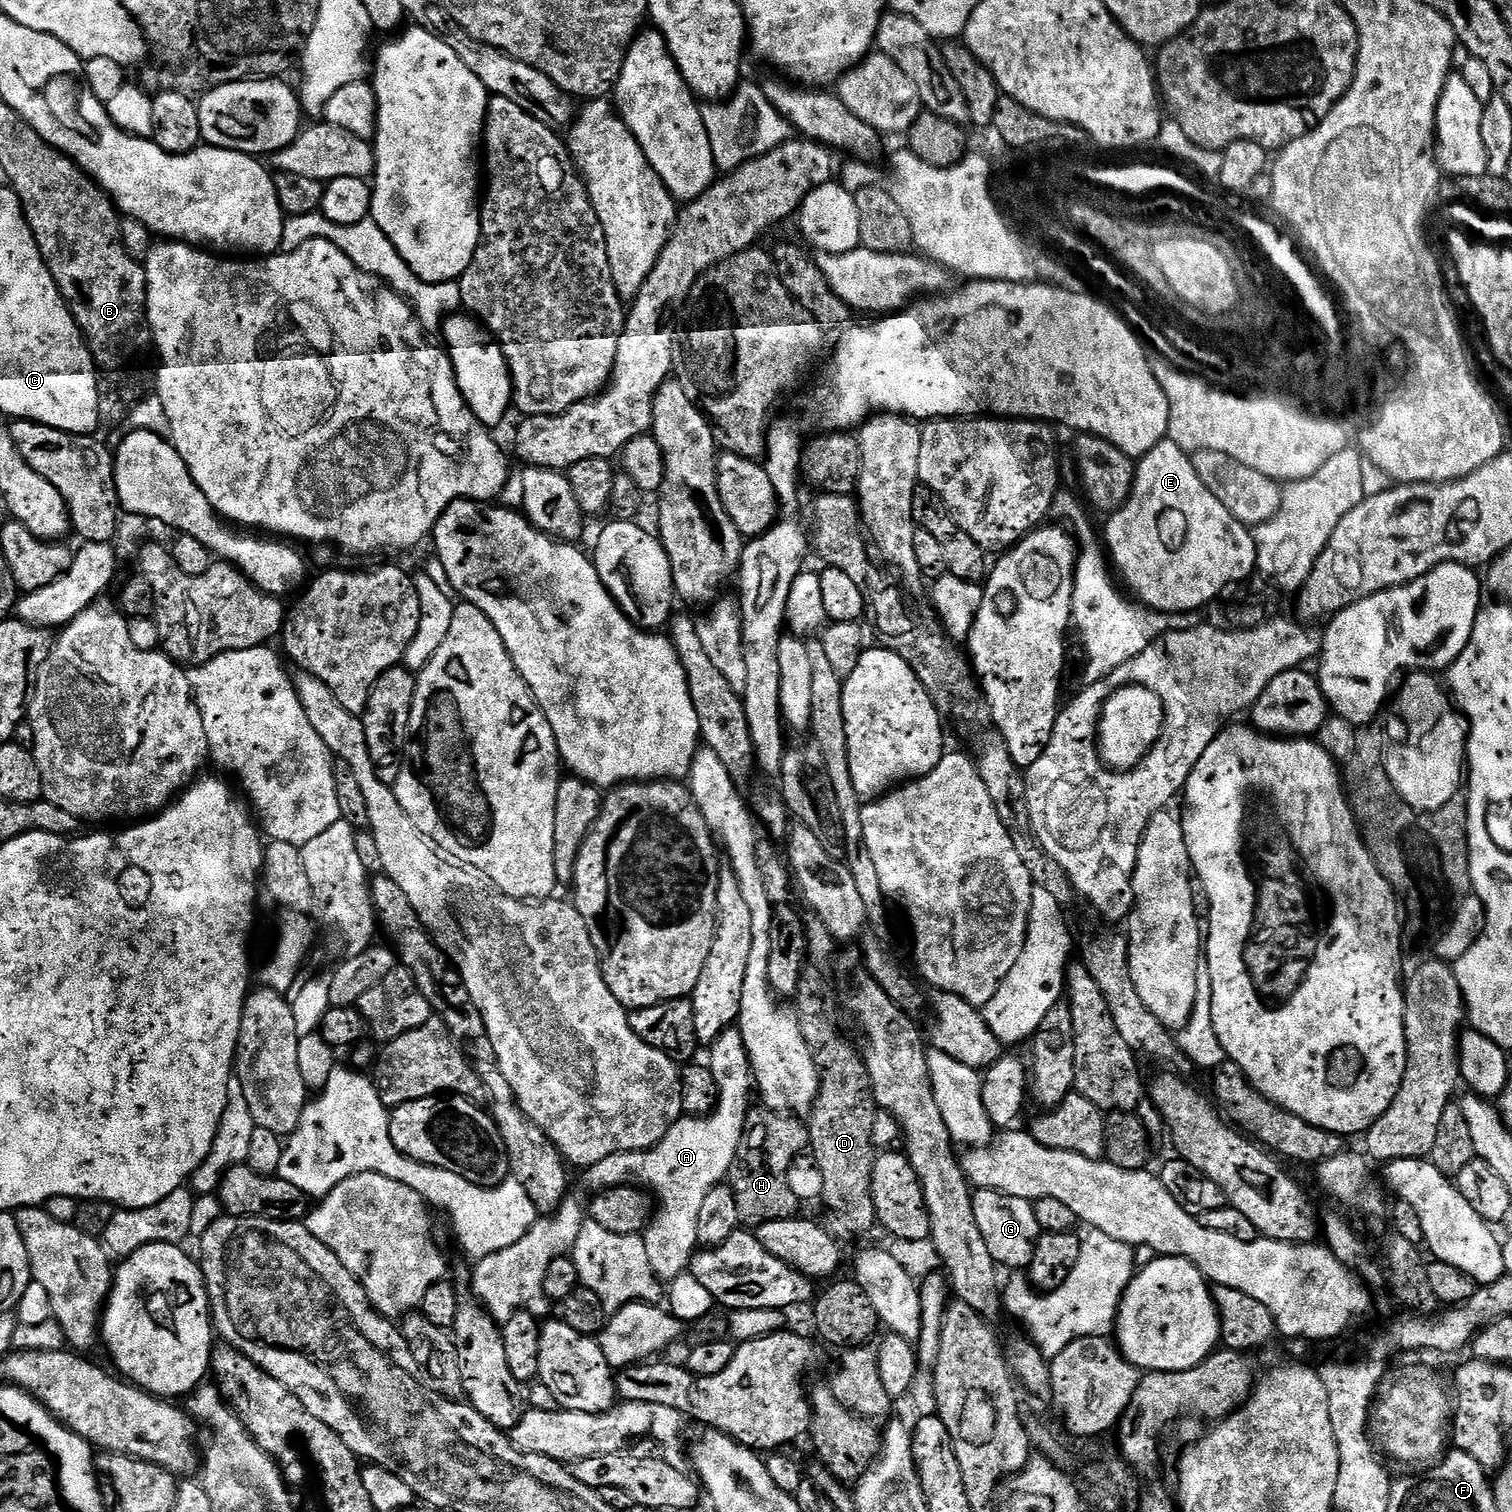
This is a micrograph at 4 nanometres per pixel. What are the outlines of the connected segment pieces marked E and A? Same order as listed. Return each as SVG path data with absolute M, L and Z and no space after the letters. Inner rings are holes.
M1166 438L1162 442L1158 442L1158 446L1154 446L1154 450L1150 450L1146 455L1139 457L1132 496L1121 508L1111 513L1107 520L1108 525L1104 528L1104 536L1102 532L1102 540L1106 545L1107 555L1114 565L1115 571L1116 568L1120 571L1121 578L1128 583L1129 590L1133 592L1131 595L1139 603L1146 608L1154 608L1157 612L1196 612L1211 604L1219 596L1223 588L1229 588L1232 584L1247 581L1257 571L1255 538L1250 531L1249 525L1238 522L1238 518L1234 518L1234 514L1230 514L1230 510L1226 510L1226 506L1222 506L1222 502L1218 502L1218 498L1214 498L1214 494L1210 494L1210 490L1206 490L1202 478L1198 478L1198 470L1194 470L1191 455L1183 452L1170 439Z
M739 1027L727 1028L722 1035L707 1049L706 1063L714 1074L714 1082L718 1082L718 1106L708 1116L683 1115L680 1121L652 1148L641 1152L623 1152L622 1154L610 1154L610 1158L602 1158L594 1166L590 1166L584 1173L584 1180L592 1187L592 1190L605 1188L623 1188L635 1186L647 1190L654 1197L655 1211L652 1221L642 1233L642 1239L646 1246L646 1258L650 1258L650 1270L654 1272L657 1280L671 1282L681 1274L689 1271L693 1256L698 1251L698 1214L706 1194L717 1188L719 1184L728 1179L728 1171L734 1162L734 1154L738 1154L738 1142L744 1137L746 1118L750 1111L750 1105L754 1100L754 1081L752 1079L752 1067L750 1058L746 1054L746 1042L742 1042L742 1034Z

